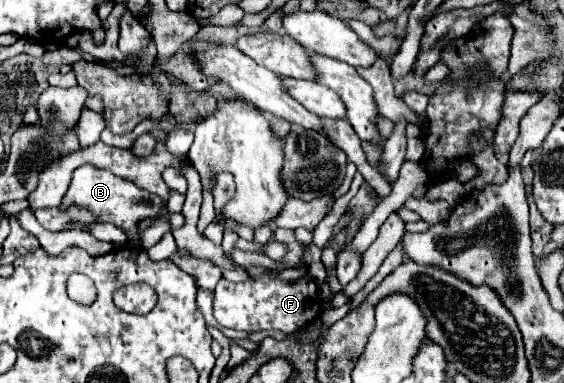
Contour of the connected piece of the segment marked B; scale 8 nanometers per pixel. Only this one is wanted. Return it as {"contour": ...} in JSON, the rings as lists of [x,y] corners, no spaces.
{"contour":[[[90,164],[80,166],[72,176],[72,182],[60,202],[60,208],[70,208],[70,206],[86,208],[98,222],[110,222],[114,226],[124,228],[132,236],[132,244],[138,244],[138,234],[136,234],[138,222],[142,218],[160,214],[160,210],[164,208],[160,196],[154,196],[152,192],[146,192],[146,190],[134,186],[132,182],[122,180],[122,178],[114,176],[112,172],[100,170]]]}

